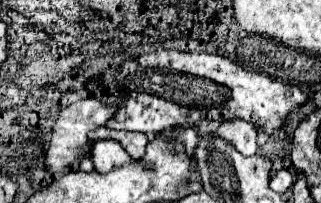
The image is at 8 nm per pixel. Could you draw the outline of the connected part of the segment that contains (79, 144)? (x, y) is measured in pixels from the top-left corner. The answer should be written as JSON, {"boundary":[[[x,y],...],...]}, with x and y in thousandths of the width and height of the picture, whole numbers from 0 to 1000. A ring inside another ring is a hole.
{"boundary":[[[271,483],[271,493],[249,493],[221,512],[215,532],[202,532],[171,601],[165,631],[165,680],[146,739],[146,837],[159,857],[184,857],[209,828],[221,828],[227,808],[240,808],[252,778],[277,778],[283,759],[283,700],[271,690],[271,650],[296,640],[308,621],[327,621],[327,601],[346,581],[346,562],[364,542],[364,522],[333,522],[296,483]],[[215,571],[215,581],[202,581]]]}

